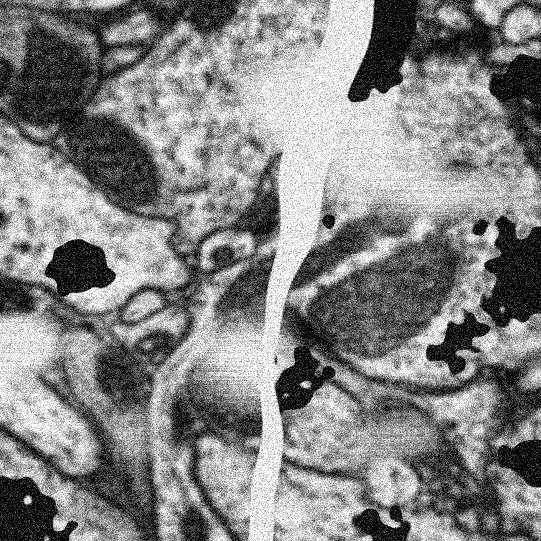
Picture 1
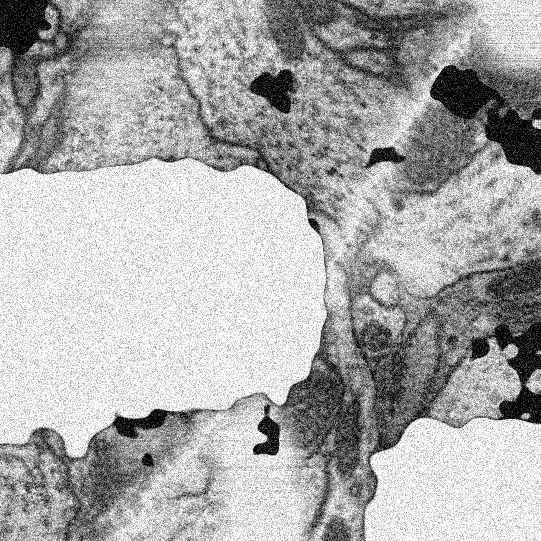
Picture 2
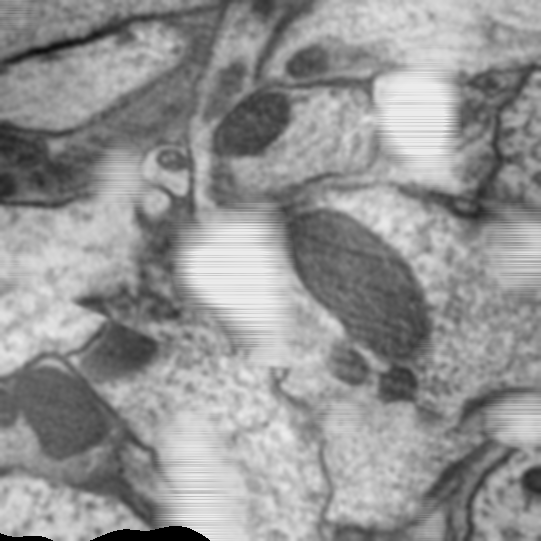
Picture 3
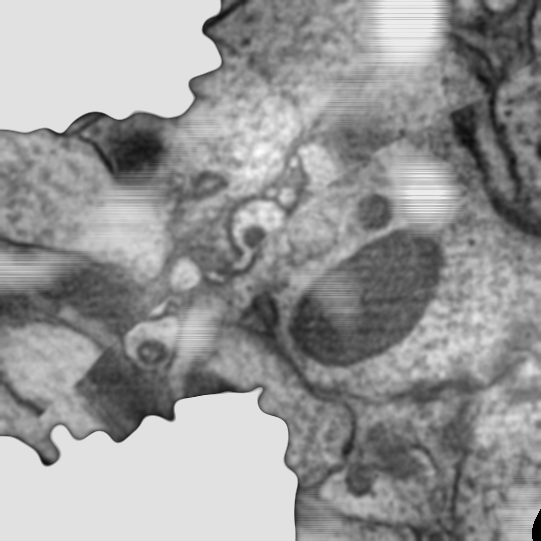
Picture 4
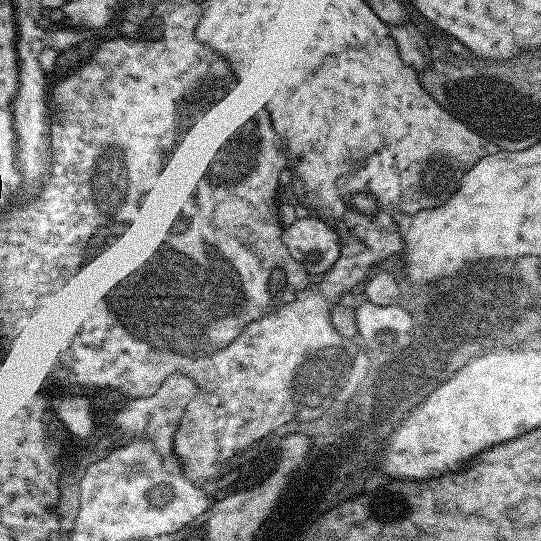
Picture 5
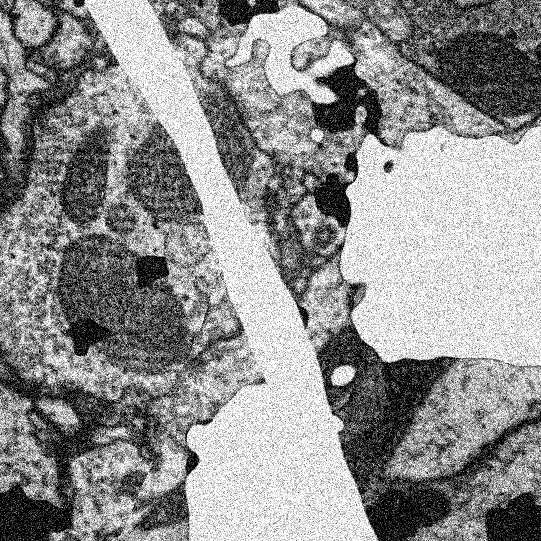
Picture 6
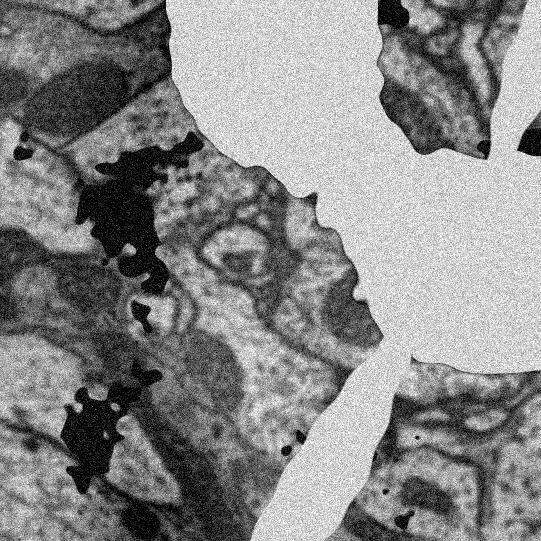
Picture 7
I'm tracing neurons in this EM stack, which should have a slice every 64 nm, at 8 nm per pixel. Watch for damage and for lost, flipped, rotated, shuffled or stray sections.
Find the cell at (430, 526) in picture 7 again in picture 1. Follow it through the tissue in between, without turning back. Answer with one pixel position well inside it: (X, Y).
(392, 483)

